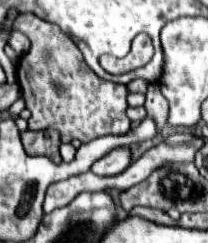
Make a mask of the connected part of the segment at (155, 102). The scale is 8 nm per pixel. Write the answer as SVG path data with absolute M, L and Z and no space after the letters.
M151 83L149 89L147 89L147 101L145 101L145 109L147 109L147 115L153 117L159 127L163 127L167 123L167 101L165 97L161 95L157 83Z

